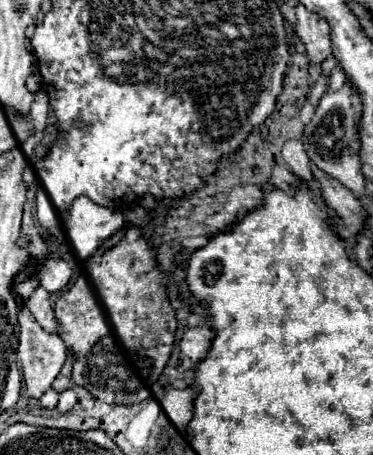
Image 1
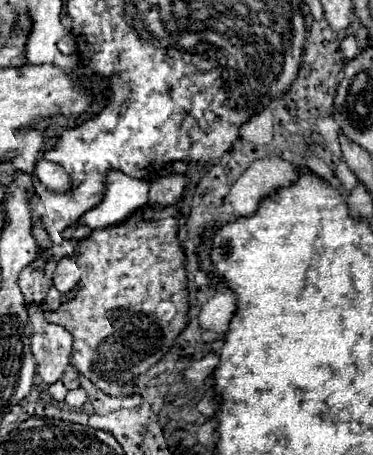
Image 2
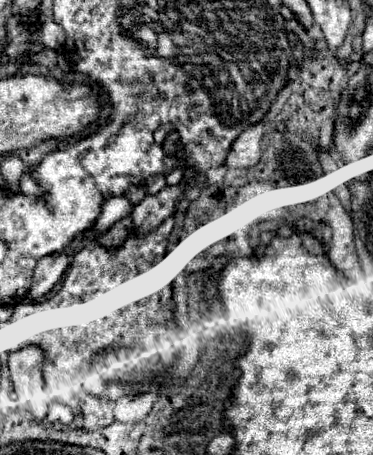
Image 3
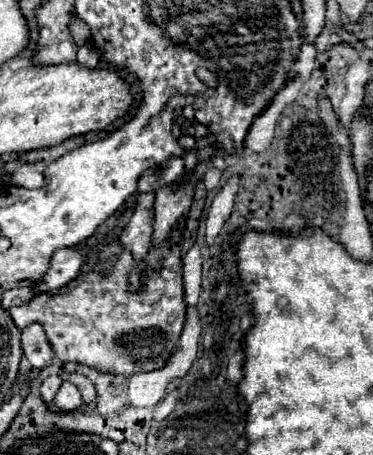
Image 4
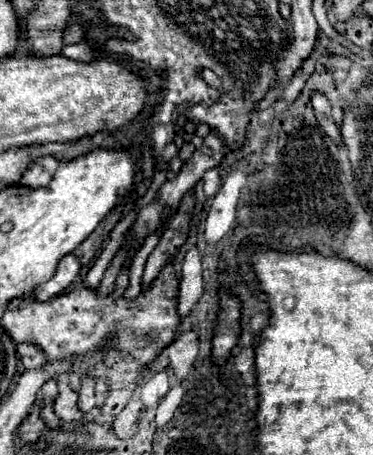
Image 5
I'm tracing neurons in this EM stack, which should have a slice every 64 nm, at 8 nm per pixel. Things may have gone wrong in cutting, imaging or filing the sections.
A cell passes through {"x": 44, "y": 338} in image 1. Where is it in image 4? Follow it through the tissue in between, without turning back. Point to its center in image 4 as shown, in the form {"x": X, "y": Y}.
{"x": 37, "y": 347}

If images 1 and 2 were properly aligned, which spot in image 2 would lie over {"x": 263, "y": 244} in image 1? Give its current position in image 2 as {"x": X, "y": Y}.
{"x": 282, "y": 218}

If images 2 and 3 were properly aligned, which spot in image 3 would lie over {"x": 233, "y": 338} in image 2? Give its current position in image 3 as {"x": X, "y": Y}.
{"x": 237, "y": 377}

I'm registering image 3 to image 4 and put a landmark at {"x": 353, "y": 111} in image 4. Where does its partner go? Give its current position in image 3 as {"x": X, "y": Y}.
{"x": 335, "y": 132}

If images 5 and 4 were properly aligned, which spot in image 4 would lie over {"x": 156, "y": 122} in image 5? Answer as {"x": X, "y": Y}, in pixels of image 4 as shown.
{"x": 153, "y": 120}

